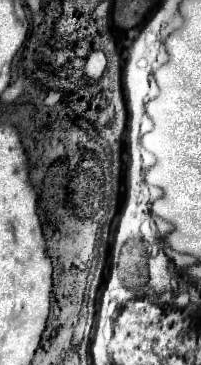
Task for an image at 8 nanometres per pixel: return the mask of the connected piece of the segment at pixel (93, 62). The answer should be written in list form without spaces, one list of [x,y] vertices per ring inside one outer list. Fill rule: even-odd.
[[[92,52],[86,60],[86,66],[84,66],[84,72],[90,78],[90,82],[98,82],[100,76],[104,74],[104,70],[106,70],[106,54],[104,52]]]

